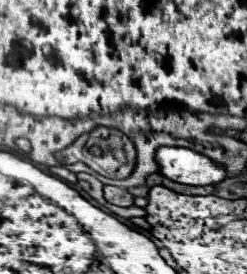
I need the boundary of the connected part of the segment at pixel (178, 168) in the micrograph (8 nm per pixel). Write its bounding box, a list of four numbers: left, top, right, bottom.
[157,147,227,185]

